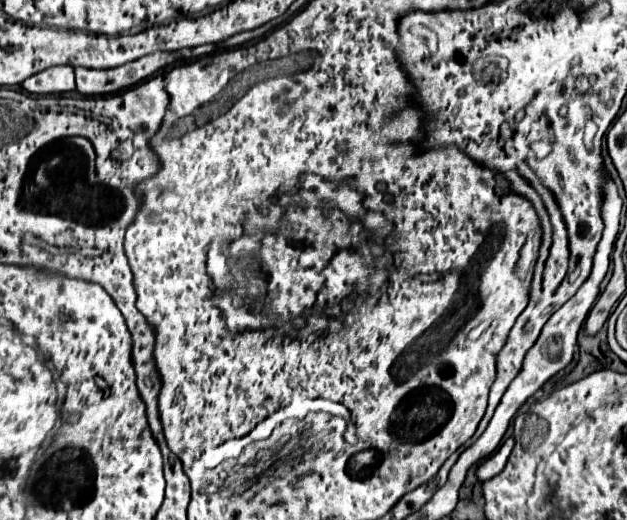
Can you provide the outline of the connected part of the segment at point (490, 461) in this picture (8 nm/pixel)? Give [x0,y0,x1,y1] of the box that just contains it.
[475,438,515,482]

